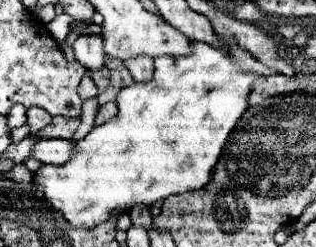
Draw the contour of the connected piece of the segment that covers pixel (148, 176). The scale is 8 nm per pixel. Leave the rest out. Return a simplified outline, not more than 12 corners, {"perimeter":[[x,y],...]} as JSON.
{"perimeter":[[155,59],[33,185],[73,227],[201,189],[271,71]]}

